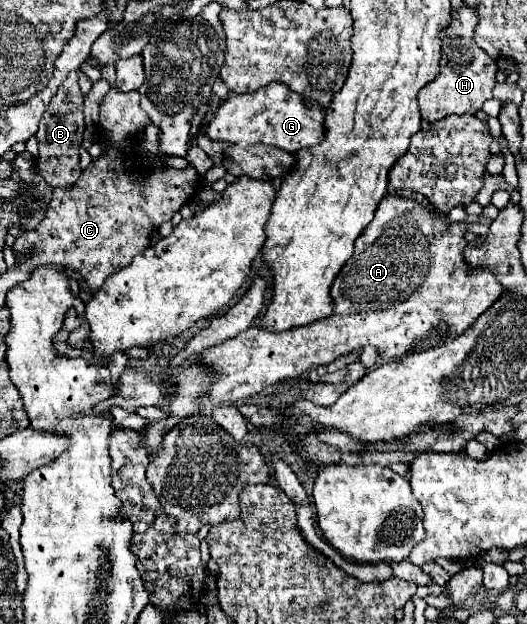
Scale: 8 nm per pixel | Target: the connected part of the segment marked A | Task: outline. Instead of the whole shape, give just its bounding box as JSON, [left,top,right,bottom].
[199,195,507,405]

